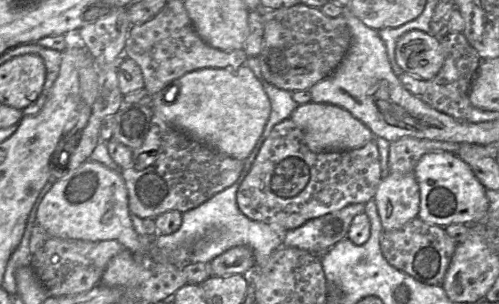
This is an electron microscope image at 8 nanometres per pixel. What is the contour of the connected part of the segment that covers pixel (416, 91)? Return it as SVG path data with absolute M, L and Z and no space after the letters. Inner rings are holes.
M449 31L443 37L439 37L439 41L443 49L443 65L435 77L430 80L422 80L403 72L398 78L411 94L433 109L454 119L467 121L473 107L469 99L470 86L481 58L462 32Z

